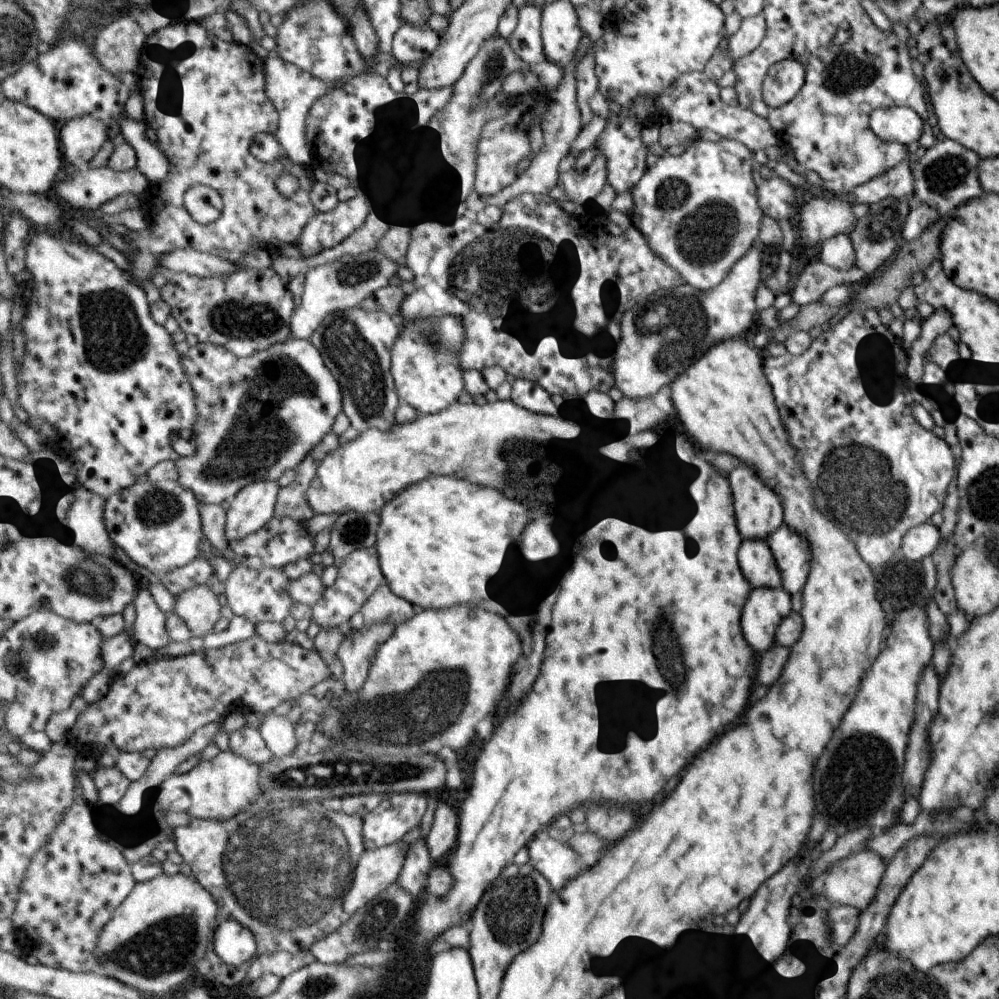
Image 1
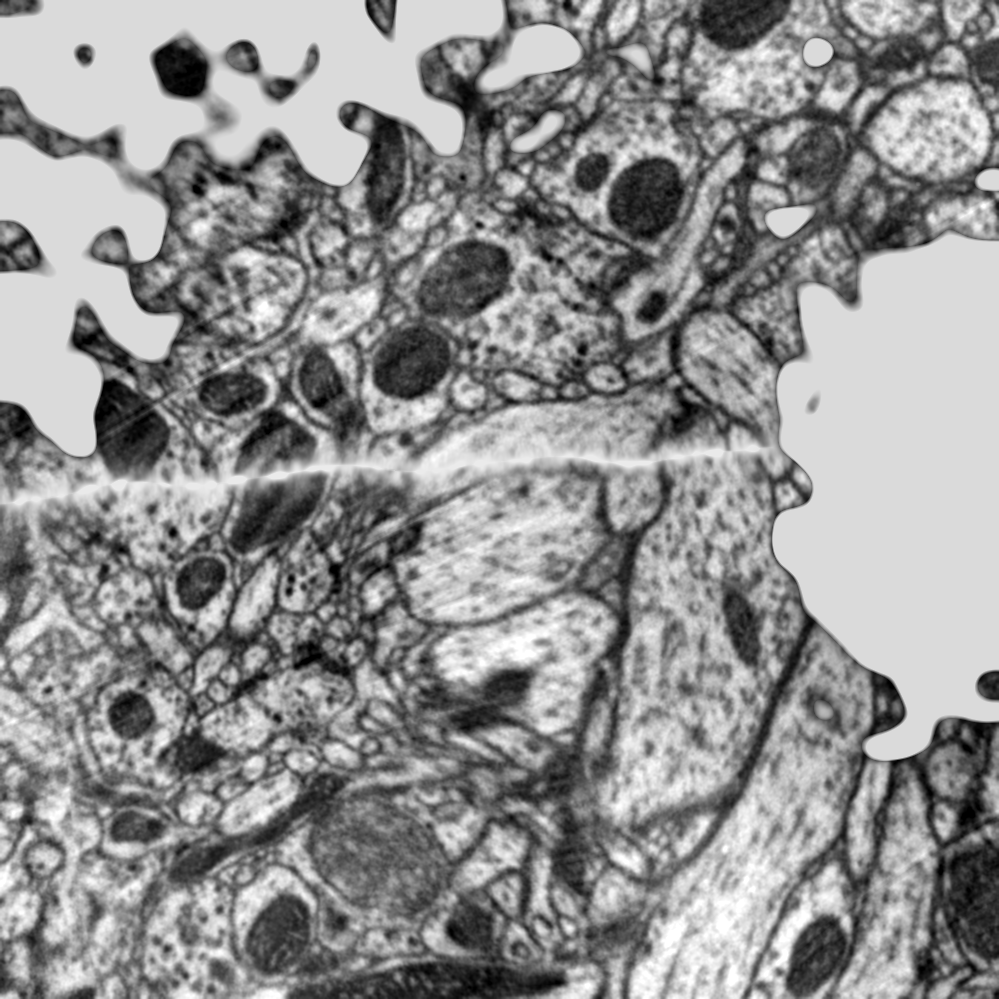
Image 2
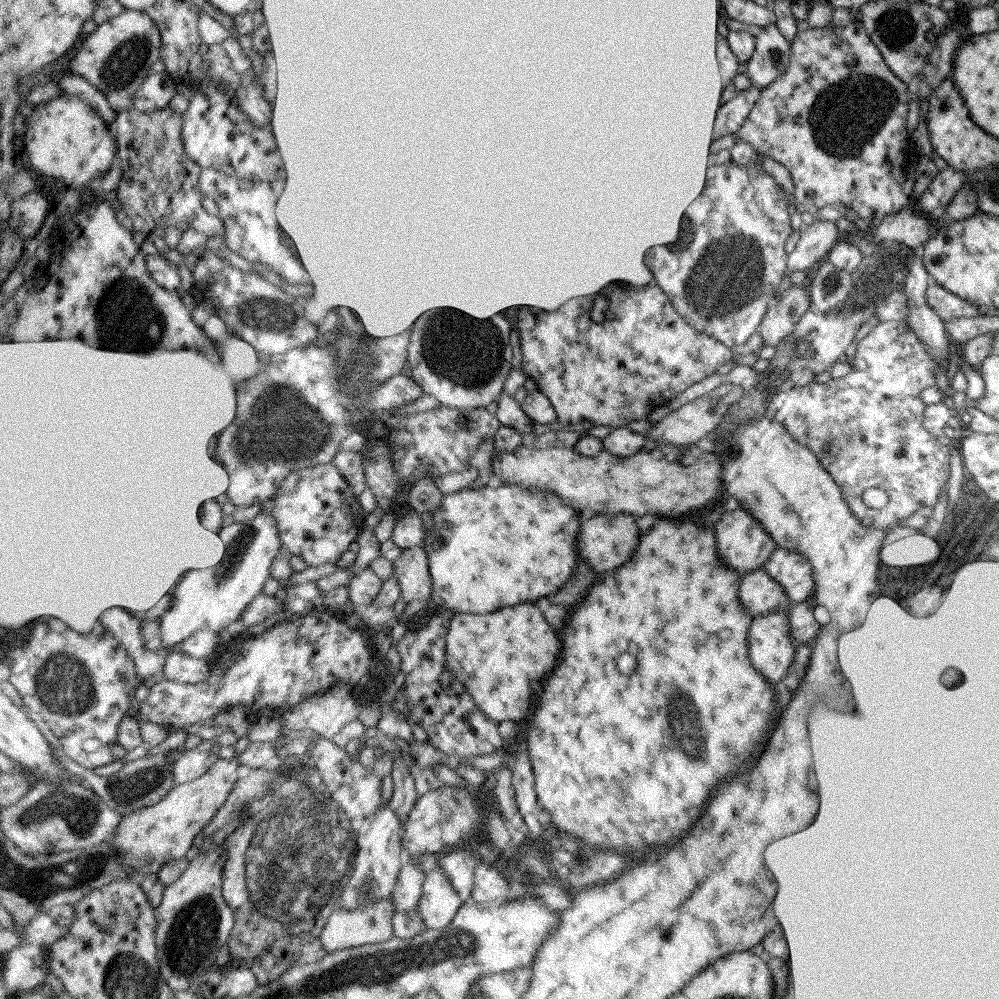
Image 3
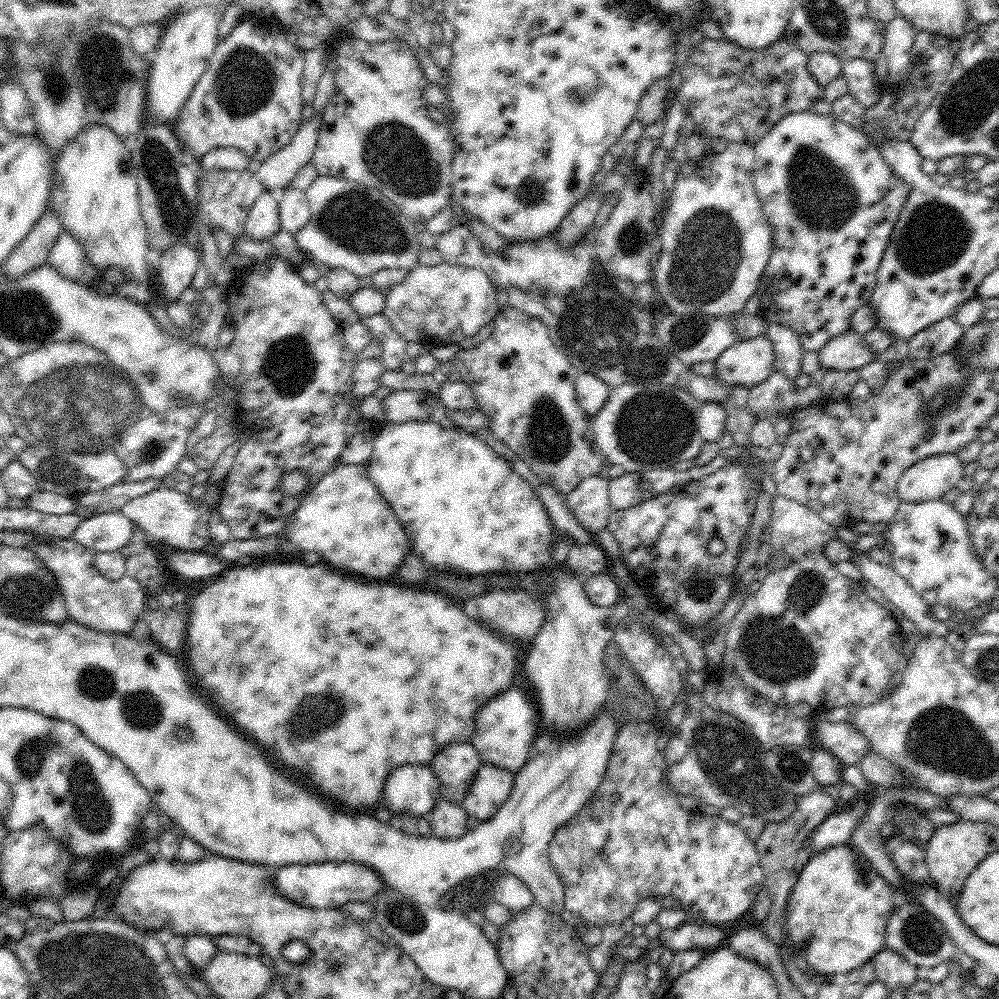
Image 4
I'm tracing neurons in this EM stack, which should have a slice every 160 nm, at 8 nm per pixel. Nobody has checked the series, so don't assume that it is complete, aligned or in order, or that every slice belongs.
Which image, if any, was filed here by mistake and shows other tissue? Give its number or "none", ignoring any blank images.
none

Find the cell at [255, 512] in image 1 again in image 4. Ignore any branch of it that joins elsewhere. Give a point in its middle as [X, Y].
[356, 228]

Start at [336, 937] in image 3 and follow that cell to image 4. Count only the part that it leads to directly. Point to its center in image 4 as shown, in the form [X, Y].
[20, 485]

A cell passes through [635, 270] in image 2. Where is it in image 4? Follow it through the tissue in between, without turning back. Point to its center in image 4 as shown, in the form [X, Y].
[843, 742]

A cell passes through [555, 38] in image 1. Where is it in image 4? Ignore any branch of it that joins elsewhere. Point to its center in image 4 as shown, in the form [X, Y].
[930, 480]

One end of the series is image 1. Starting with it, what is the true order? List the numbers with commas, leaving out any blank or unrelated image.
1, 2, 3, 4

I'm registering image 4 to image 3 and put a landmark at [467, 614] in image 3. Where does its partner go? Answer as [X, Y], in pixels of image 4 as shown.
[372, 463]

